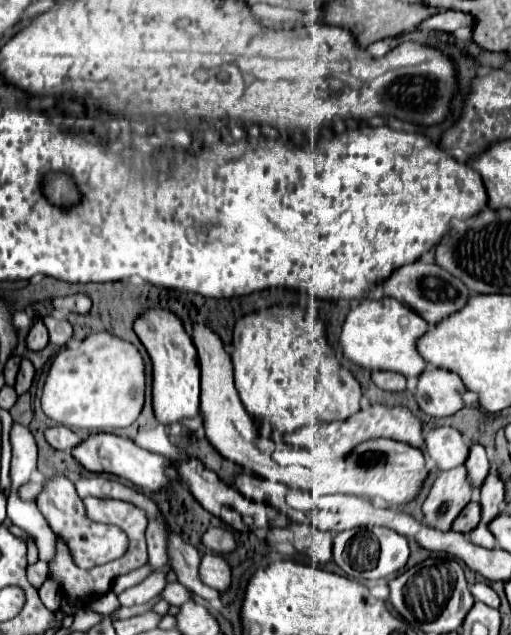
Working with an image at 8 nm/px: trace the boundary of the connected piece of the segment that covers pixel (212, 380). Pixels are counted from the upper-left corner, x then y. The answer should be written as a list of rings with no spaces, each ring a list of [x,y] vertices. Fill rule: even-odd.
[[[195,325],[193,329],[193,343],[199,353],[199,365],[201,365],[201,419],[203,429],[207,435],[207,441],[229,461],[237,463],[245,471],[251,471],[259,477],[265,477],[269,481],[279,481],[285,485],[291,485],[293,489],[299,489],[295,475],[295,467],[281,467],[273,461],[273,449],[277,447],[271,439],[265,439],[257,433],[257,427],[253,425],[253,419],[247,415],[237,389],[233,385],[233,369],[231,359],[223,349],[223,343],[219,335],[215,335],[205,325]]]

